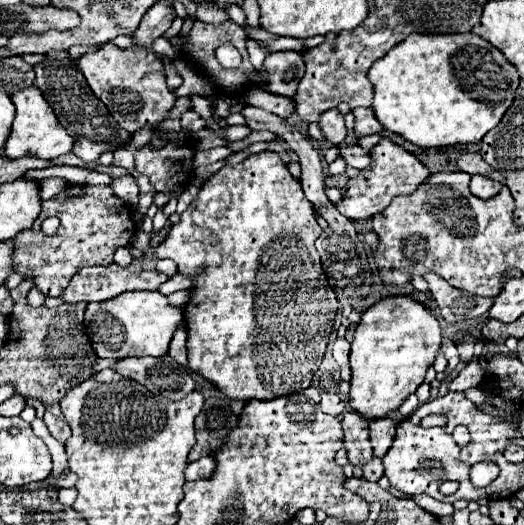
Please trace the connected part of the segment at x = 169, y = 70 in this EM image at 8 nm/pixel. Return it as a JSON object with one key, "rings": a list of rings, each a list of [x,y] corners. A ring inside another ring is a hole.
{"rings":[[[163,57],[160,58],[165,66],[166,82],[168,87],[170,89],[178,88],[183,82],[182,78],[177,74],[175,69],[171,66],[170,59]]]}

